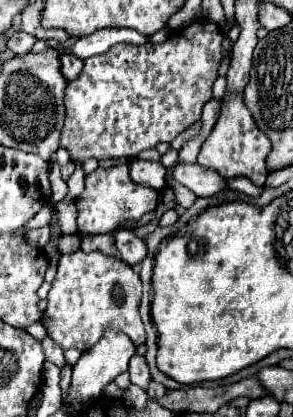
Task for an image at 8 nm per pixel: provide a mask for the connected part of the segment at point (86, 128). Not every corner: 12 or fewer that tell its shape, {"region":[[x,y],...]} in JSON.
{"region":[[201,17],[117,43],[65,89],[71,161],[135,157],[201,119],[221,63]]}

